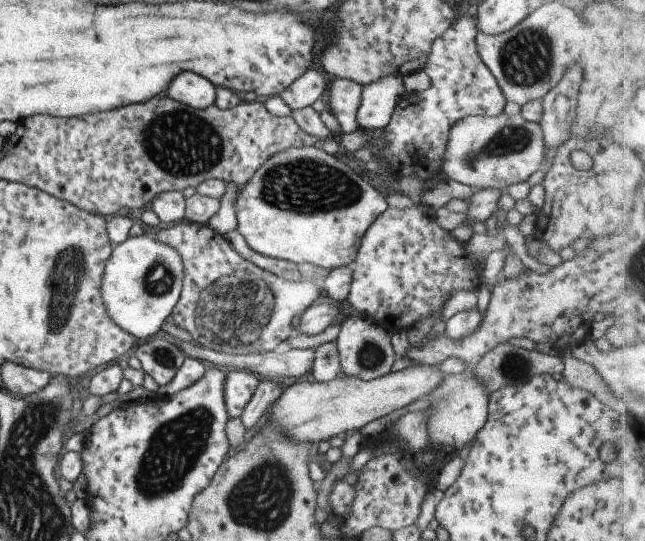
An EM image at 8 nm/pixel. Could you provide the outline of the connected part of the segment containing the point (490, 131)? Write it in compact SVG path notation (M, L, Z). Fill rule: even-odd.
M520 114L468 115L456 122L448 134L441 170L448 179L474 190L507 190L512 184L522 184L540 168L544 149L544 133L539 123L528 122Z

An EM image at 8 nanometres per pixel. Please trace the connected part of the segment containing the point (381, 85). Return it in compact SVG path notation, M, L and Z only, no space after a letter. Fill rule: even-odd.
M390 74L364 87L362 104L356 114L357 128L376 132L392 120L396 103L408 94L403 78L400 74Z

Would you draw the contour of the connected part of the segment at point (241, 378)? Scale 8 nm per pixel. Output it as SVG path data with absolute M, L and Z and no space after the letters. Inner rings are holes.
M234 370L226 372L224 380L224 402L229 418L239 418L244 414L244 408L252 400L259 380L254 373Z

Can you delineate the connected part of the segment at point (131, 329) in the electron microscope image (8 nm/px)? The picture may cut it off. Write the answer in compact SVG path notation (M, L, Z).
M147 232L128 237L115 245L112 256L104 266L100 291L106 314L116 326L132 334L139 343L144 342L161 333L162 324L180 302L182 280L184 262L172 246Z

